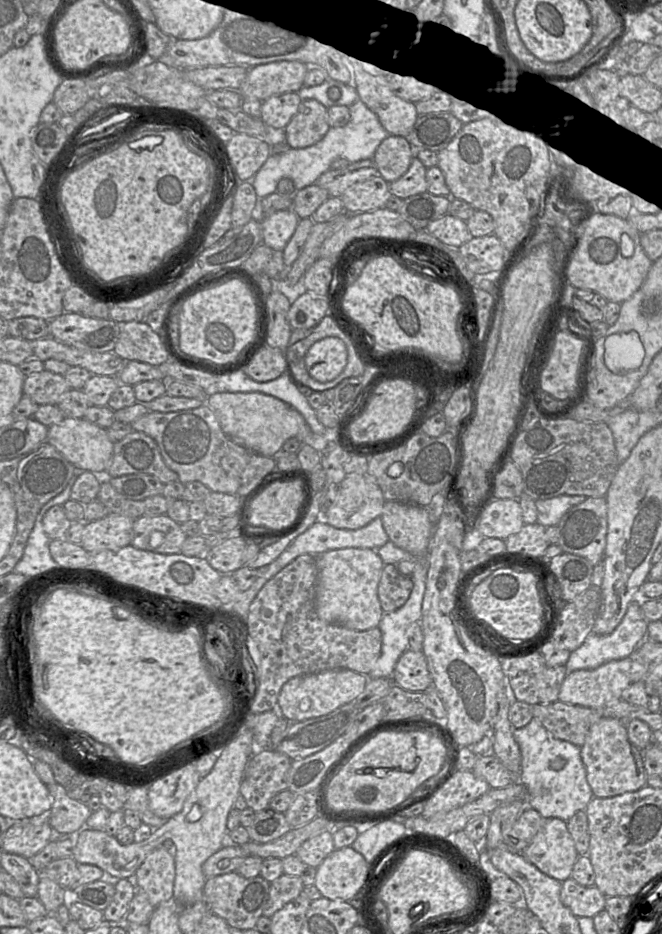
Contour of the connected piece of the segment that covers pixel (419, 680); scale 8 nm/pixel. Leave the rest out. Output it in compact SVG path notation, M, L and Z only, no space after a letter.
M407 649L396 663L392 681L407 691L424 692L432 684L432 678L423 652Z

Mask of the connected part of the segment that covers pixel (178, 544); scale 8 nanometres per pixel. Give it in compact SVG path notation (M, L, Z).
M166 514L142 516L134 520L131 545L161 554L179 554L186 538L181 525Z

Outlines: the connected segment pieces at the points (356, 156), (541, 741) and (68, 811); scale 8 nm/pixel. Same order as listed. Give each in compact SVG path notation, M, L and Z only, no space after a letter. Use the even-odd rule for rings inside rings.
M360 99L350 106L350 121L342 127L330 127L326 135L316 144L305 148L289 148L282 153L272 153L252 178L251 184L259 200L275 193L283 178L290 179L295 190L301 190L315 184L318 178L331 169L331 163L338 157L346 158L350 163L373 159L388 132L380 123L376 114Z
M536 717L523 728L514 729L513 737L521 753L519 782L528 791L530 806L545 819L559 818L565 822L576 812L585 811L594 796L586 779L580 755L581 747L556 739ZM555 757L565 759L565 766L559 771L550 768L550 761Z
M53 783L47 785L52 798L49 824L57 837L74 837L84 827L92 814L88 806L68 796L64 786Z

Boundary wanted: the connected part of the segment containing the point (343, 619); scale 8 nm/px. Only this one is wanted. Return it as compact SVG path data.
M343 548L315 557L317 567L315 610L326 623L356 631L378 627L384 614L378 598L378 585L384 563L376 550Z

